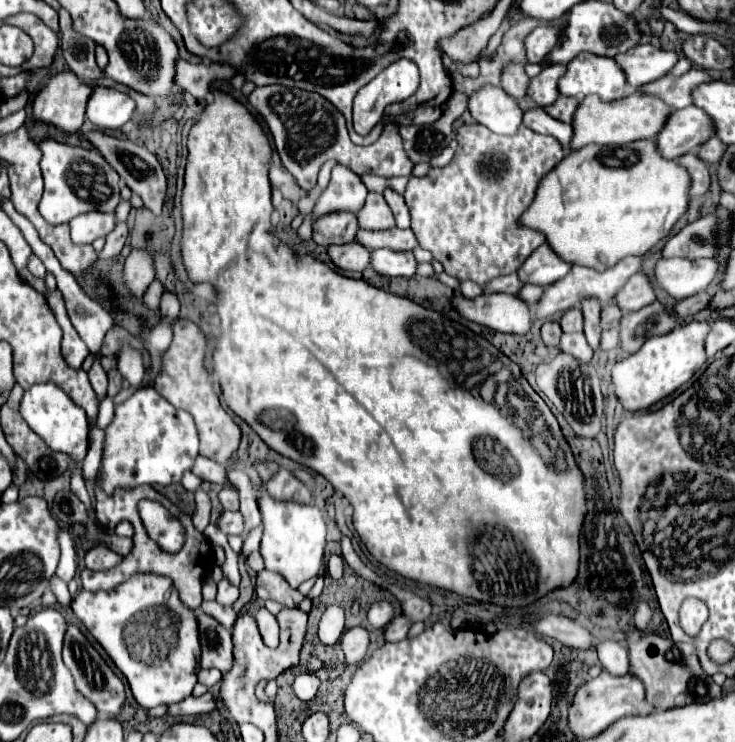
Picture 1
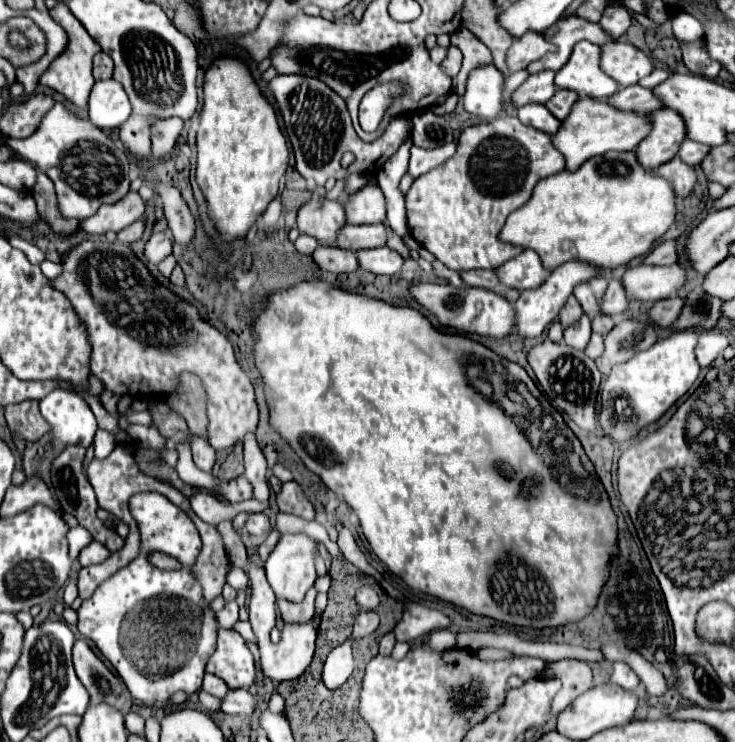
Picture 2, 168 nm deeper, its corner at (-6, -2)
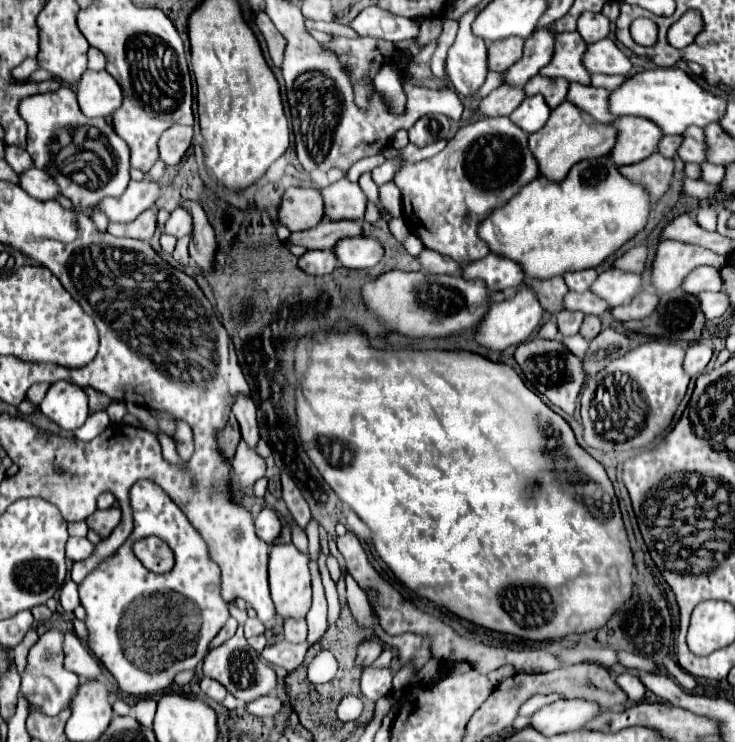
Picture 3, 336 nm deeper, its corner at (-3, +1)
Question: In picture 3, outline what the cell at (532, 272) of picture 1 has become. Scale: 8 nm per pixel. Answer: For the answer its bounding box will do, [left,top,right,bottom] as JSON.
[462,255,524,291]

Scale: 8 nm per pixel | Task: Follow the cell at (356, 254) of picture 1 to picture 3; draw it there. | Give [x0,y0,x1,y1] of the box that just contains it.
[298,249,336,275]

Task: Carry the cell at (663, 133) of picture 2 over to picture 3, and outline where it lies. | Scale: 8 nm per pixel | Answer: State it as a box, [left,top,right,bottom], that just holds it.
[608,117,662,165]

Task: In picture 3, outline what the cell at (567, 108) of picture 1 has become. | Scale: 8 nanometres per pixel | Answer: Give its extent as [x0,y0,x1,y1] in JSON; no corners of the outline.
[524,75,568,109]

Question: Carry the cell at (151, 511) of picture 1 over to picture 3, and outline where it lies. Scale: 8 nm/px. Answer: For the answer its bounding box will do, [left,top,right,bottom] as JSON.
[78,479,230,697]

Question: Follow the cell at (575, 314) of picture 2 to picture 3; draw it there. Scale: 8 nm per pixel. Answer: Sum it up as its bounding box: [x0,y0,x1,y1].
[524,277,568,313]

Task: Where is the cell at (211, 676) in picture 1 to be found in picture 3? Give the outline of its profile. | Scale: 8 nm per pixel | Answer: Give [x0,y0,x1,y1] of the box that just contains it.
[200,677,228,703]

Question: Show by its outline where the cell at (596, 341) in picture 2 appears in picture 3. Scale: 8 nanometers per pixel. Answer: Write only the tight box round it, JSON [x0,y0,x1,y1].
[562,335,588,357]

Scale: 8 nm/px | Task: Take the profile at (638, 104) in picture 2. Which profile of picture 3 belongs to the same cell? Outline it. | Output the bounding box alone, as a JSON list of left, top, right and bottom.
[568,85,616,123]

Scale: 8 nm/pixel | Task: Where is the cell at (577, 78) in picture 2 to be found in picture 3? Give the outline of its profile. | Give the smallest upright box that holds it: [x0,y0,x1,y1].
[540,31,590,83]

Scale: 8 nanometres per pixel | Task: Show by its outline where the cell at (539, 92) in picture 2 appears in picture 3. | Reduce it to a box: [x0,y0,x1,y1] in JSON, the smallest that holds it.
[478,85,524,117]

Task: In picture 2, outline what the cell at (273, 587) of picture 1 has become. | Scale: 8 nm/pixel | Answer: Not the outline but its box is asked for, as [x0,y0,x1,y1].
[277,588,317,622]

